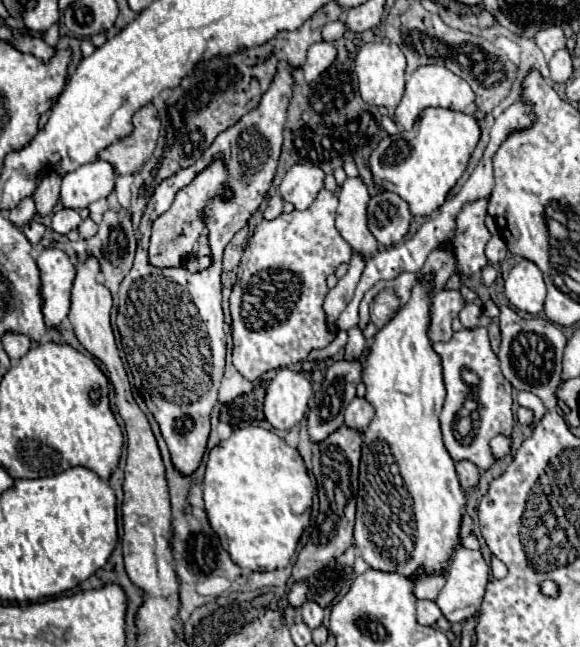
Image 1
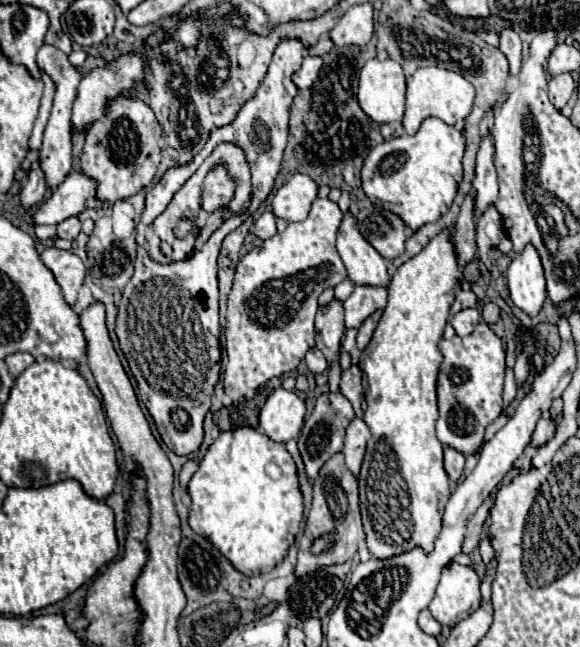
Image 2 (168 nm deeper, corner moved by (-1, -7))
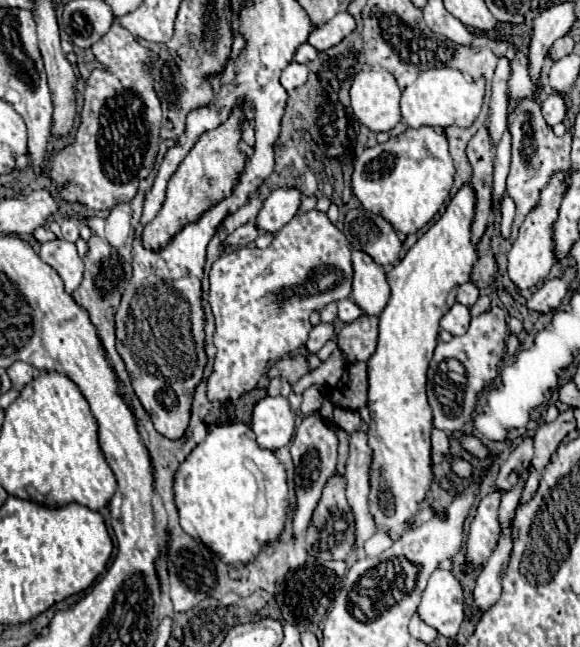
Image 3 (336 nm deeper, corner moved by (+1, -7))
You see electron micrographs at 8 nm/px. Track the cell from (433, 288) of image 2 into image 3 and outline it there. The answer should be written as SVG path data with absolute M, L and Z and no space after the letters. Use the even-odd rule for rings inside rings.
M463 184L459 188L459 192L451 198L449 206L445 208L443 216L413 244L413 248L405 254L405 258L393 266L391 270L387 270L387 282L391 286L391 298L387 308L383 310L383 314L379 316L379 344L377 344L377 352L371 356L371 360L367 362L369 366L369 412L371 412L371 422L369 422L369 446L373 448L373 464L371 464L371 494L369 494L369 506L371 506L371 514L375 516L377 526L387 526L389 534L393 540L397 540L401 536L401 532L407 530L407 520L417 514L421 502L425 500L425 494L433 482L433 472L431 472L431 446L429 446L429 430L433 428L433 418L431 418L431 406L427 402L427 394L425 394L425 382L427 382L427 366L429 360L433 358L433 350L437 346L437 336L439 336L439 320L441 316L453 306L455 302L455 288L459 284L459 280L469 280L471 278L471 268L477 260L477 246L471 242L471 230L469 226L473 224L473 202L475 202L475 194L473 194L473 186L471 184Z

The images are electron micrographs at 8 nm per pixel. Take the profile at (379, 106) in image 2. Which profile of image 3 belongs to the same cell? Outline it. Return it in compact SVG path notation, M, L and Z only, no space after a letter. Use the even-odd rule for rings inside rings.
M363 70L355 76L351 84L351 108L357 120L373 132L389 132L399 124L401 120L399 98L401 98L401 90L393 74L387 70Z

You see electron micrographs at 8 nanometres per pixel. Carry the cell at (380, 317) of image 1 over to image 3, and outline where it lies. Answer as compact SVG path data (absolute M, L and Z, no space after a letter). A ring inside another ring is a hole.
M361 316L355 322L349 322L337 334L337 346L347 358L347 362L363 360L367 362L375 354L377 346L377 316Z

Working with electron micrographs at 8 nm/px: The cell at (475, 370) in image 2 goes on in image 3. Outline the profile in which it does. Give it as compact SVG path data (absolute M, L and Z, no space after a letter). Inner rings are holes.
M493 306L487 312L471 318L471 324L463 336L455 336L451 342L441 342L435 348L435 356L427 370L427 398L433 410L433 426L453 434L455 430L463 430L465 422L471 418L475 410L475 402L479 392L497 376L499 362L505 354L505 336L507 336L507 320L505 308ZM457 360L463 368L455 370L441 370L443 362Z

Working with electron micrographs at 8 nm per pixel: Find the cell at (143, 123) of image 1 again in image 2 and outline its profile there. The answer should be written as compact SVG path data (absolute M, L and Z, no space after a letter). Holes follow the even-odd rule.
M119 96L115 102L111 102L107 114L89 126L81 156L83 174L95 178L99 184L97 198L113 202L119 198L129 198L137 194L141 188L149 186L161 162L159 138L161 138L161 126L153 110L145 102L133 96ZM127 122L137 136L135 146L133 148L129 146L129 150L127 150Z

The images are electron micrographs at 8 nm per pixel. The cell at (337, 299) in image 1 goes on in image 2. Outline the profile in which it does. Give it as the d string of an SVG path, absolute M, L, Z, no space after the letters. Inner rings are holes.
M333 298L327 306L321 306L317 310L317 320L315 320L315 330L317 330L317 348L325 354L327 364L329 364L329 390L339 388L339 346L341 338L345 334L343 326L343 302Z

